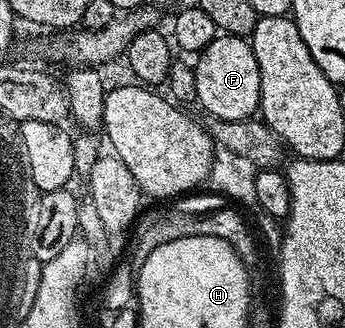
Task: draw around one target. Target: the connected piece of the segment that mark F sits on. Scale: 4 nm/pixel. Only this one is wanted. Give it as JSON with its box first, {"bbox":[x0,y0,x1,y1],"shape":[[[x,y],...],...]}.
{"bbox":[193,34,262,120],"shape":[[[219,34],[197,60],[198,64],[193,65],[193,70],[200,81],[196,86],[196,94],[203,113],[218,120],[248,120],[259,111],[262,102],[260,66],[249,39]]]}

